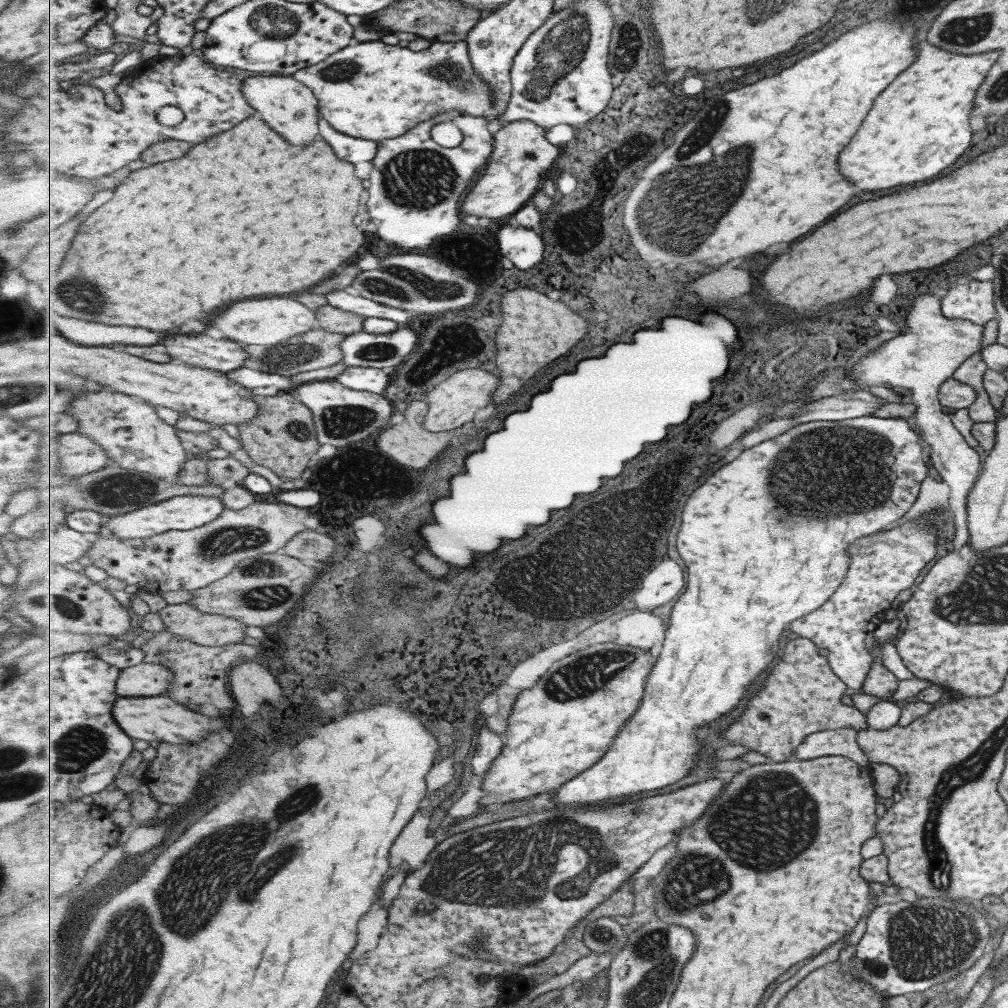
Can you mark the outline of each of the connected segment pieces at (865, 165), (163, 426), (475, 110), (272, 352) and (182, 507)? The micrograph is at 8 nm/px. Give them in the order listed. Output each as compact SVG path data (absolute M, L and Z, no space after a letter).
M925 42L917 45L916 58L879 94L871 106L871 114L867 114L867 122L863 122L863 130L859 130L859 138L855 138L855 142L843 150L843 174L855 182L855 188L875 192L929 180L953 164L971 140L969 112L974 92L998 56L998 50L981 54L953 54Z
M103 388L81 393L76 401L70 402L70 409L66 413L72 414L79 421L79 434L98 442L104 448L112 465L177 479L189 461L188 446L176 433L175 427L169 426L157 416L155 407L134 396Z
M466 40L434 41L426 49L416 52L408 47L389 45L382 41L353 42L327 60L298 70L292 77L306 83L316 96L319 94L319 110L335 130L377 143L399 139L403 134L414 130L417 124L427 122L448 110L464 110L468 114L485 117L494 111L494 88L482 76L476 74Z
M313 328L286 340L282 345L275 345L269 348L267 354L265 354L266 358L262 360L263 364L259 366L259 371L292 375L297 374L297 372L327 368L331 364L337 364L344 357L342 348L340 348L340 342L345 337L345 334Z
M201 495L178 496L169 500L152 504L134 510L127 514L118 514L110 517L102 531L116 534L121 538L149 538L156 534L169 532L170 530L191 530L205 526L221 516L226 509L223 501L219 497L205 497Z

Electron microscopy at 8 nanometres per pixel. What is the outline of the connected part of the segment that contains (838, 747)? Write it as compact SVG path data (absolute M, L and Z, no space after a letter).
M854 728L823 730L810 734L798 748L795 757L809 760L821 756L845 756L862 767L869 766L866 754L859 750Z

